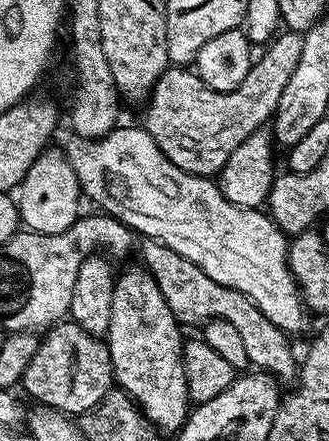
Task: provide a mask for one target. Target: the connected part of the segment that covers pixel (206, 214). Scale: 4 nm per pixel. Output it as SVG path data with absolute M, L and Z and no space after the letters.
M115 127L104 137L98 137L93 140L73 139L69 146L63 149L66 157L68 157L71 167L75 171L75 175L81 184L81 192L86 198L89 197L98 205L102 214L114 217L117 221L121 221L128 229L133 230L134 234L140 235L142 238L150 241L157 241L160 245L166 245L171 251L175 251L179 255L183 255L183 259L191 259L191 263L195 263L195 267L199 267L199 271L203 271L207 275L211 275L211 279L215 279L215 283L223 283L223 287L231 287L235 291L239 291L243 295L247 295L247 299L251 299L251 303L255 303L255 307L259 307L259 311L263 311L263 315L267 315L267 319L271 319L271 323L275 323L275 327L279 327L287 335L293 333L301 333L309 325L311 320L310 314L307 312L305 302L301 300L301 290L297 288L297 280L293 278L293 272L289 269L289 241L286 234L281 232L281 228L275 224L268 212L261 209L248 209L247 207L239 207L235 203L231 203L221 193L221 186L216 180L208 177L196 177L195 174L188 174L187 171L180 170L167 159L163 151L155 143L155 139L151 137L144 127L138 129L121 129Z

